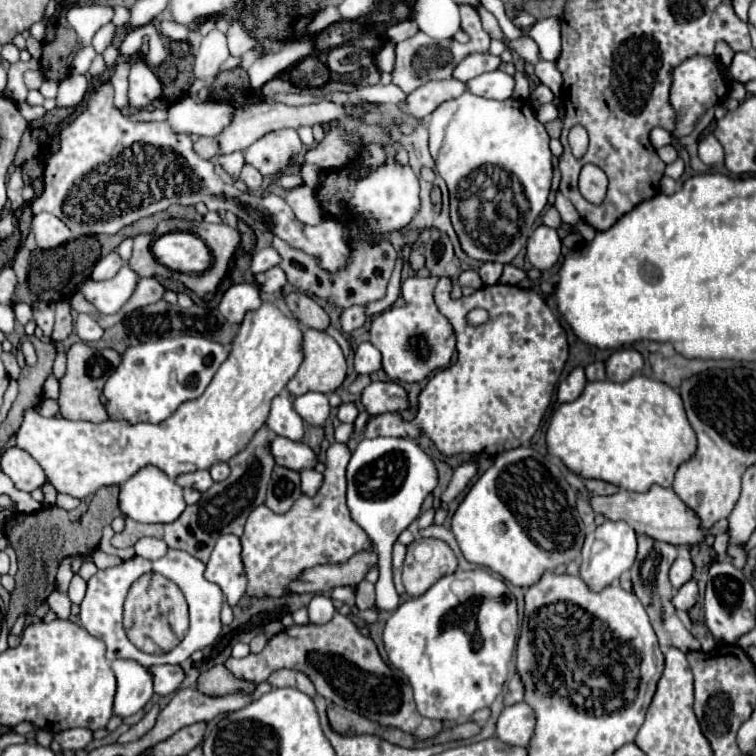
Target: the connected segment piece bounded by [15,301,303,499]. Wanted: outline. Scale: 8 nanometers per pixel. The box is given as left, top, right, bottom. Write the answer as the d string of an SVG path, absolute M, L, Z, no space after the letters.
M263 301L259 309L249 311L241 321L239 333L231 343L229 357L221 363L219 371L211 379L205 393L199 399L183 403L169 419L157 425L151 425L151 423L127 425L125 421L111 421L111 419L103 423L89 423L89 421L67 421L63 417L45 419L31 408L25 411L25 419L15 435L17 447L27 451L43 467L47 481L59 493L67 493L77 499L89 497L99 487L105 487L105 485L123 485L131 475L135 475L145 465L159 467L171 479L175 479L179 473L209 469L219 461L229 461L265 425L271 399L285 389L289 379L297 373L301 361L303 361L301 323L295 317L281 311L275 303Z

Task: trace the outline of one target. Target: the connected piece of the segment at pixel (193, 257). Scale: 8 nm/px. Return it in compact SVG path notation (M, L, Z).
M167 233L153 243L153 255L169 269L181 273L203 273L211 265L207 245L193 233Z

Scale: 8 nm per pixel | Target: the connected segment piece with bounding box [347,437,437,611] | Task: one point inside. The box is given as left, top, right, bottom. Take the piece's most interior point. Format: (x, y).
(388, 478)

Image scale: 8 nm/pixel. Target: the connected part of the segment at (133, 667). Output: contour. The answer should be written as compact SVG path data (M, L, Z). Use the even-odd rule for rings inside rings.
M113 661L111 669L117 677L113 713L119 717L129 717L143 709L153 697L151 673L135 661Z

